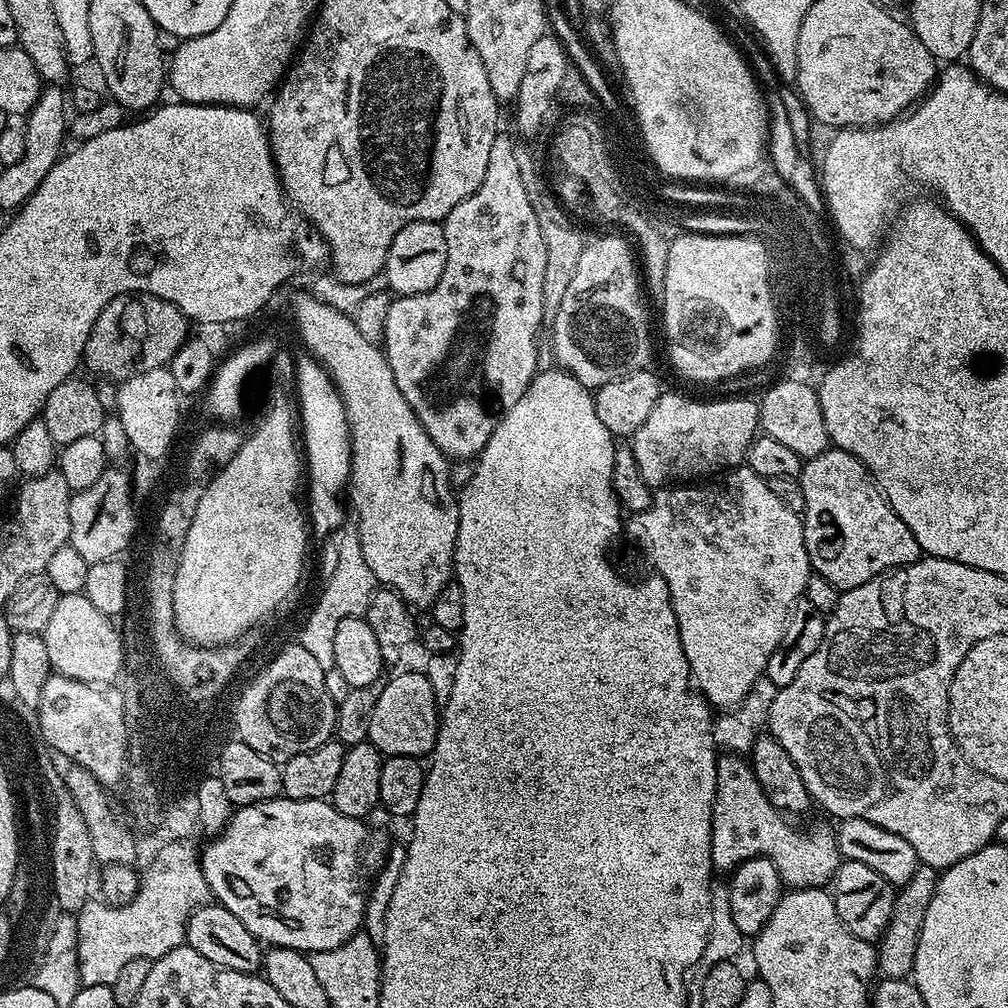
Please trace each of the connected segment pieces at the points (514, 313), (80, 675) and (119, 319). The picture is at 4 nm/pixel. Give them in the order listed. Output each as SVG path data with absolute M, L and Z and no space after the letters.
M498 134L494 138L494 146L490 146L490 163L486 166L486 178L482 178L482 186L470 198L458 202L454 210L450 210L448 217L444 219L444 233L446 234L446 266L442 270L442 278L428 292L414 294L413 296L396 296L392 305L388 307L388 313L384 316L384 339L382 341L385 358L388 359L390 370L394 374L394 382L398 382L398 390L402 390L402 398L414 410L418 422L430 434L434 446L440 448L443 456L449 461L468 460L479 457L486 442L490 442L490 434L498 426L498 422L526 394L530 382L538 371L536 365L536 335L540 332L540 323L545 323L543 312L543 279L546 271L546 243L543 241L542 230L539 229L538 218L534 214L534 208L526 194L526 188L522 184L522 176L519 174L516 150L518 144L504 134Z
M83 592L63 593L42 633L51 671L83 684L111 685L126 663L124 637L121 629L112 624L115 624L113 617L102 614Z
M127 292L98 314L98 322L94 322L84 347L83 367L97 372L97 377L123 382L134 374L171 365L176 351L189 339L188 327L188 317L168 300L145 292Z

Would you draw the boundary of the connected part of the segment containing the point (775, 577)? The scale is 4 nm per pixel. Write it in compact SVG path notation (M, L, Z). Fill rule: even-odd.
M746 466L727 469L716 479L720 478L721 480L716 480L713 484L696 482L691 486L665 486L655 489L652 493L652 505L639 513L639 516L645 526L645 536L648 536L648 552L652 552L652 557L648 560L656 560L655 575L664 577L666 586L670 590L674 614L678 618L678 634L682 638L682 650L686 654L686 662L692 671L695 687L713 709L731 710L744 701L750 686L754 686L759 676L765 675L770 662L770 654L774 654L778 642L782 642L788 616L797 600L803 597L808 579L814 573L804 541L804 522L801 513L790 510L790 506L785 506L778 498L778 494L770 490L768 481L754 474L754 470Z

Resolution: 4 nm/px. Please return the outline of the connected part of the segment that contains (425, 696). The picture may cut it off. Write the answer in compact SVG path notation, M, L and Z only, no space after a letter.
M423 671L400 672L383 681L384 689L374 702L374 714L370 714L370 730L367 743L376 747L381 756L429 755L436 741L436 731L440 728L441 709L438 707L434 689Z

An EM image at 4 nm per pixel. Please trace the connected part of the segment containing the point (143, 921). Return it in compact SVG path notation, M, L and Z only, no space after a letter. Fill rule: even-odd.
M145 863L142 884L129 905L118 906L113 911L93 903L84 908L80 918L80 955L86 980L110 986L126 962L134 958L157 960L162 958L162 954L170 954L170 950L181 947L176 940L176 928L160 928L158 908L166 906L162 906L158 876L152 874L152 870L154 866Z

